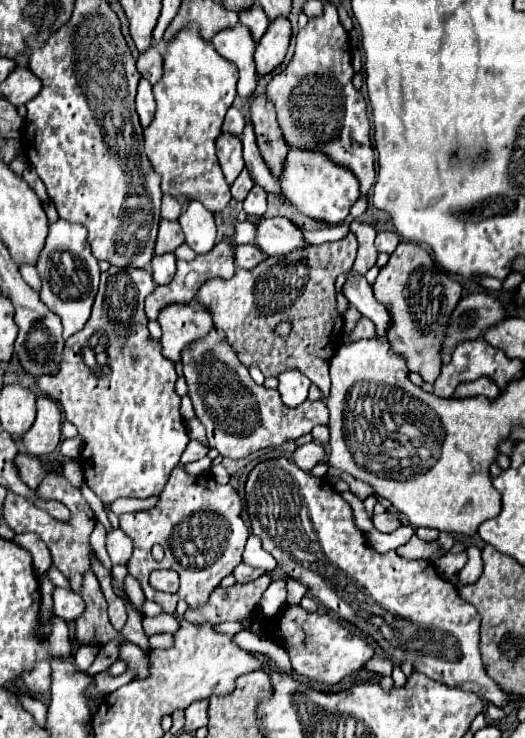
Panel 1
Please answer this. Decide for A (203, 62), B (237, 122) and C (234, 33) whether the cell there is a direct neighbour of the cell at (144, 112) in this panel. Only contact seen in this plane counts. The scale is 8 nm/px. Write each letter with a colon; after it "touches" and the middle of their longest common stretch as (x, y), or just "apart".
A: touches (154, 109)
B: apart
C: apart

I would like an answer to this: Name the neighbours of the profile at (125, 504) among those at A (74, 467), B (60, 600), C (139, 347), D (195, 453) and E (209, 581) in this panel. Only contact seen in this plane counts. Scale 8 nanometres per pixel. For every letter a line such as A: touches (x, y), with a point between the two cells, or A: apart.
A: apart
B: apart
C: touches (131, 497)
D: apart
E: touches (142, 509)

